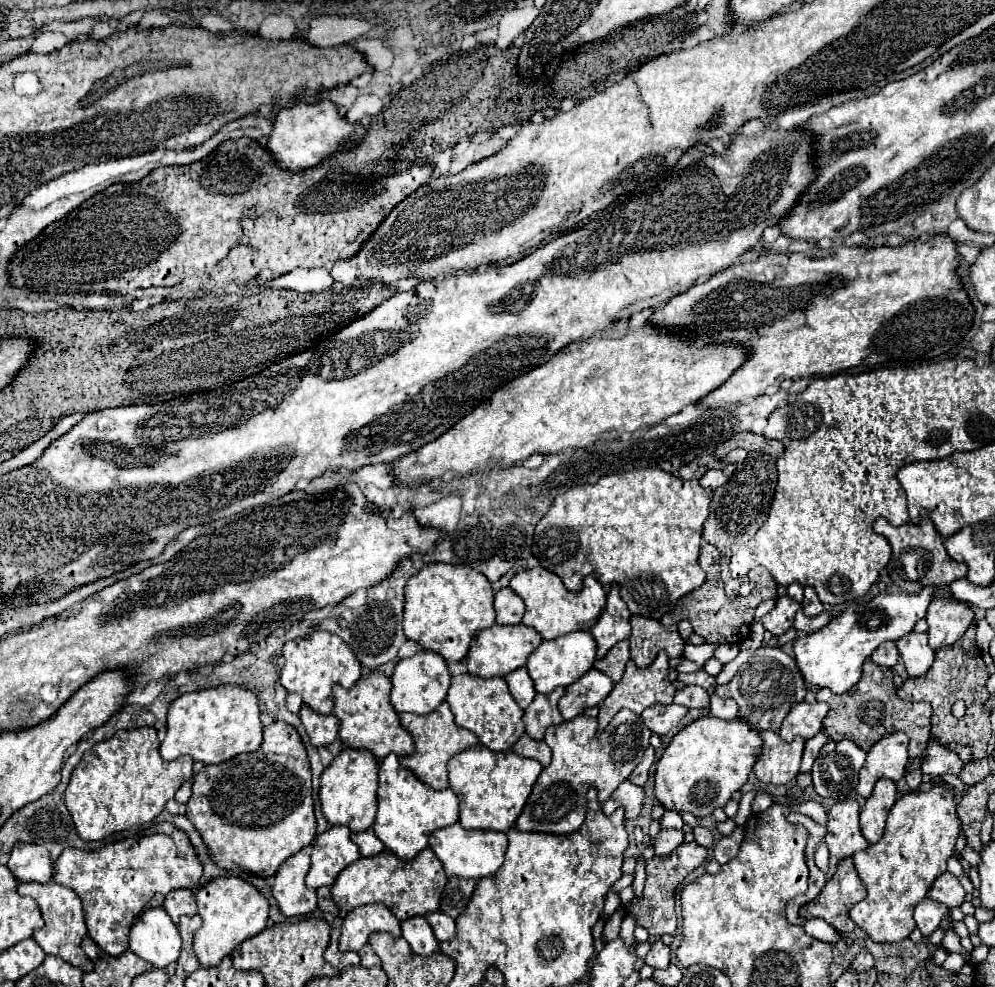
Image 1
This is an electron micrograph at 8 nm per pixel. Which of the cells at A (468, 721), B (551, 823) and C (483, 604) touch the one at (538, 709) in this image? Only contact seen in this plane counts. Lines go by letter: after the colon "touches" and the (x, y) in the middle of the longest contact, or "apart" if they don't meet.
A: touches (523, 722)
B: touches (548, 727)
C: apart

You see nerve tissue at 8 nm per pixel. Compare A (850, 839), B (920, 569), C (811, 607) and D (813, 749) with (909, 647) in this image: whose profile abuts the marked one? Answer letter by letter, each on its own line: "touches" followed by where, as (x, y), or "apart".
A: apart
B: apart
C: apart
D: apart

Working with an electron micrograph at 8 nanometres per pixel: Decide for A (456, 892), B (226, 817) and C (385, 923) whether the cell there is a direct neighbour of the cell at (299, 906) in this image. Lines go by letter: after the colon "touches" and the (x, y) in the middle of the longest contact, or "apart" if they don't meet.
A: apart
B: touches (286, 859)
C: apart

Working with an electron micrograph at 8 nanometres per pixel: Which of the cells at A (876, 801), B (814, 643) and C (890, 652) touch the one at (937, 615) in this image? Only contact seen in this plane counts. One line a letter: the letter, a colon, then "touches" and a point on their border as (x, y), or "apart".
A: apart
B: touches (929, 605)
C: apart

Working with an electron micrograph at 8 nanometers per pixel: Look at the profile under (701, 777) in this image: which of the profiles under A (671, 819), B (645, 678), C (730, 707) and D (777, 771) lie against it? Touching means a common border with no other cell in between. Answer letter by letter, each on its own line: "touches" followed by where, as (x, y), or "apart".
A: touches (673, 810)
B: apart
C: touches (722, 718)
D: touches (761, 750)

